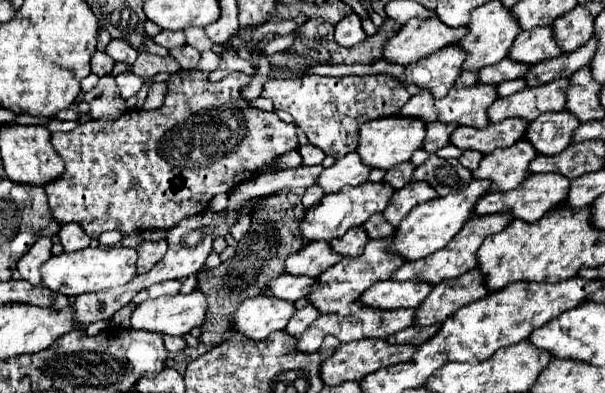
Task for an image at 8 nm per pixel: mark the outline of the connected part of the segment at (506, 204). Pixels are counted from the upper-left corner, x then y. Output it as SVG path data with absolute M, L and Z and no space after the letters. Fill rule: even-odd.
M528 174L528 178L518 186L508 192L494 192L494 194L484 194L472 208L472 216L488 216L496 212L508 212L512 218L520 218L524 222L536 222L540 220L548 210L552 210L558 204L566 202L570 180L560 176L560 174Z

